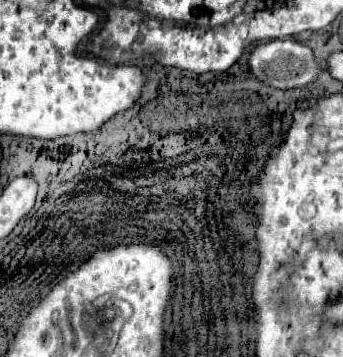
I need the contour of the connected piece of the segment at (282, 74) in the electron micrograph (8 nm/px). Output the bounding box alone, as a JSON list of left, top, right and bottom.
[250,40,320,88]

